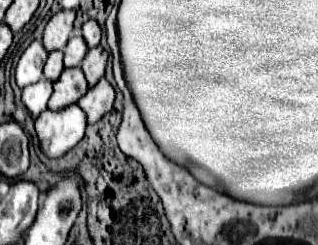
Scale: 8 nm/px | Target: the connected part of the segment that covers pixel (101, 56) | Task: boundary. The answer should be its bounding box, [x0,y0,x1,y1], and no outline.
[81,46,107,88]

